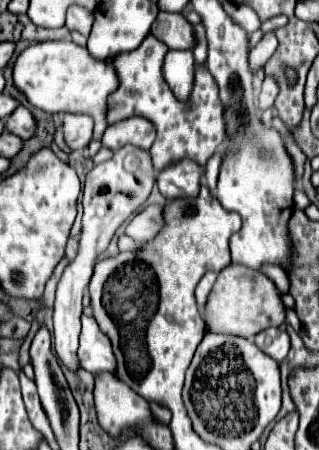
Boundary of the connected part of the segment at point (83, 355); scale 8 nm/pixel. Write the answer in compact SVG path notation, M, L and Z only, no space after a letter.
M82 315L82 333L80 333L80 367L90 373L102 373L102 371L114 371L116 359L110 347L108 337L100 331L94 317Z

